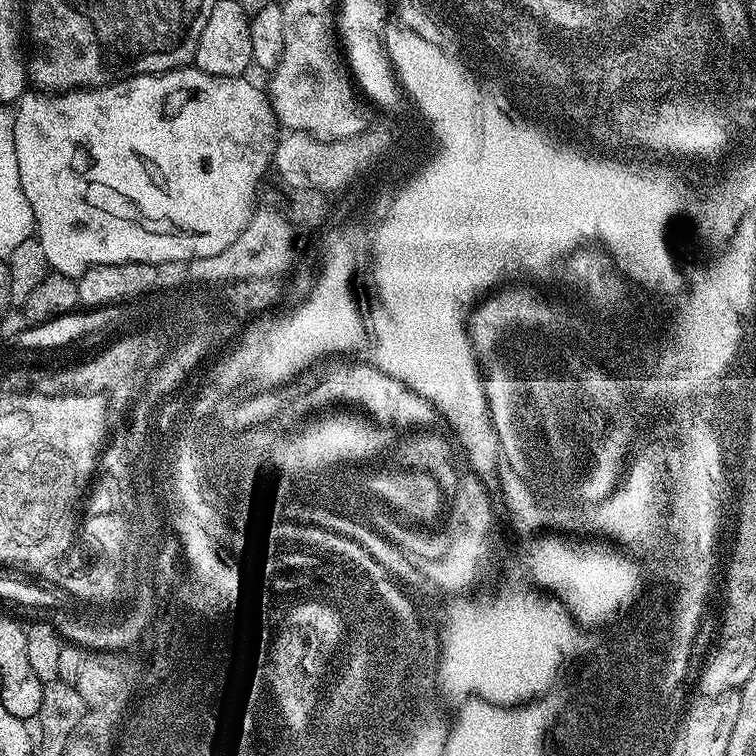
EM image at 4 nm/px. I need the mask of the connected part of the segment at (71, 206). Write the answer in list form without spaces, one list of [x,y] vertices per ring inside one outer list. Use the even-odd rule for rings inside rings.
[[[185,66],[183,68],[173,68],[170,72],[161,72],[159,74],[149,74],[147,76],[130,76],[127,80],[115,80],[113,84],[103,84],[100,88],[74,88],[71,92],[54,92],[47,90],[28,90],[20,97],[14,108],[12,118],[14,122],[14,154],[18,154],[18,178],[22,182],[22,194],[24,200],[30,202],[32,207],[32,223],[34,225],[35,239],[39,240],[42,246],[42,254],[46,254],[46,262],[49,269],[57,276],[70,276],[78,278],[87,268],[94,264],[155,264],[165,266],[164,264],[180,264],[189,262],[192,259],[202,259],[209,257],[210,252],[220,252],[228,240],[237,237],[241,226],[247,224],[254,213],[254,205],[257,190],[261,187],[265,177],[265,172],[269,165],[273,163],[276,145],[278,143],[278,125],[275,116],[272,113],[271,105],[268,103],[268,97],[263,91],[260,92],[244,76],[211,76],[200,71],[195,66]]]

